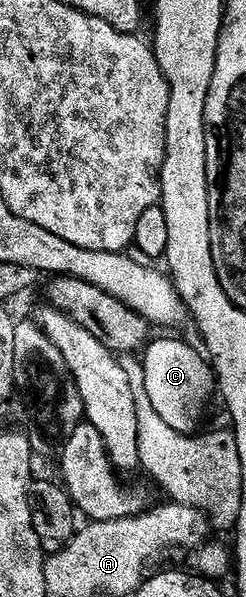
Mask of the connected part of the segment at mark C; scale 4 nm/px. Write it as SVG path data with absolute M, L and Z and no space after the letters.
M155 339L142 352L144 395L152 406L151 414L168 425L172 431L192 435L204 415L208 398L214 395L214 372L209 360L199 350L196 352L190 344L179 343L176 339Z

